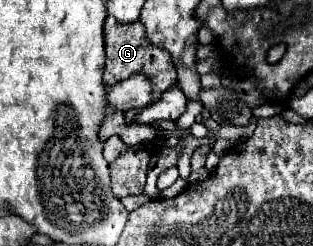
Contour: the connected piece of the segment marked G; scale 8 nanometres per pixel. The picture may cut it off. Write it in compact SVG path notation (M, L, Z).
M106 16L104 20L104 44L106 44L106 68L104 68L104 86L114 86L118 80L126 80L134 74L146 74L152 82L150 96L152 100L160 100L166 88L172 88L178 82L176 66L168 50L158 48L154 44L146 42L146 34L140 22L134 24L116 24L112 16Z

